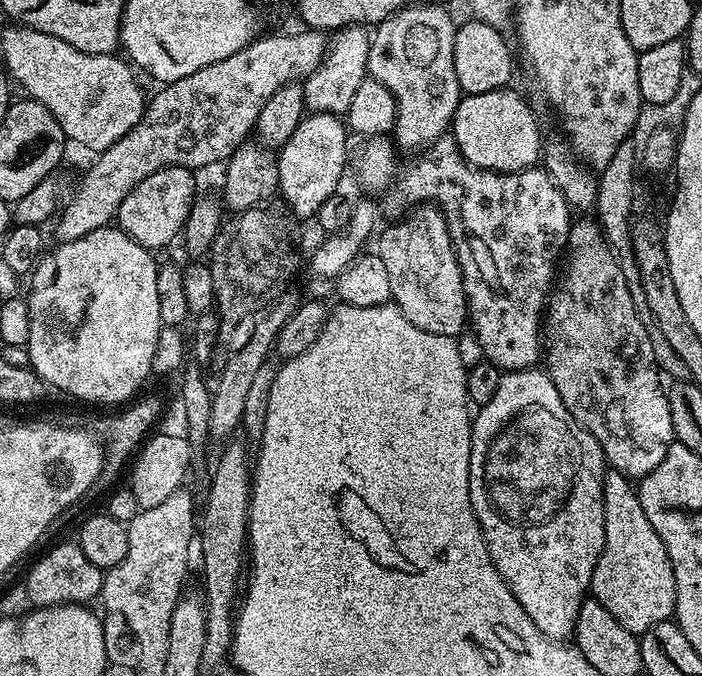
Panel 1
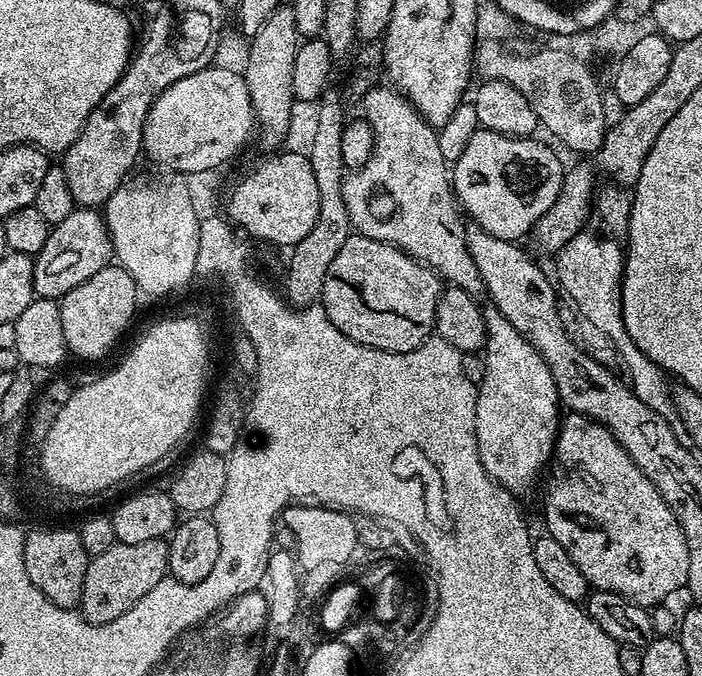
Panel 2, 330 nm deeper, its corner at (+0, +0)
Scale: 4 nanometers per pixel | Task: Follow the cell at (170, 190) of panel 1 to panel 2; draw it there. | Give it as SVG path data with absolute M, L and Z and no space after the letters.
M95 207L73 208L62 222L51 225L46 246L42 246L32 261L36 296L59 301L60 297L74 290L74 286L82 286L86 278L94 278L98 270L109 267L113 256L112 240L103 215Z

